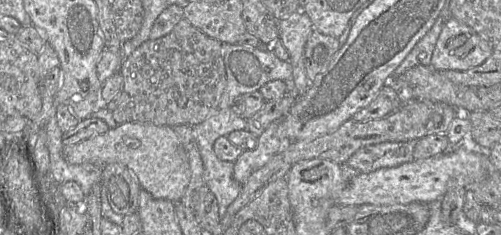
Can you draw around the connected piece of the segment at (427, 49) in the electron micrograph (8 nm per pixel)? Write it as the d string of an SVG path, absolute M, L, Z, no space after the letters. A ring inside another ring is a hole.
M439 16L434 22L433 26L425 34L425 36L414 46L411 52L396 68L394 75L390 82L392 83L396 78L405 73L407 70L418 65L430 66L433 51L443 27L443 18Z

